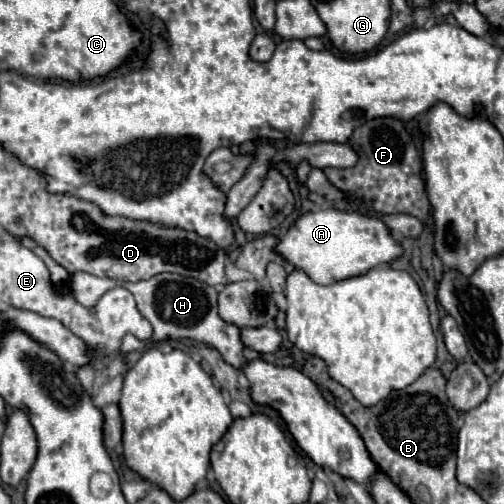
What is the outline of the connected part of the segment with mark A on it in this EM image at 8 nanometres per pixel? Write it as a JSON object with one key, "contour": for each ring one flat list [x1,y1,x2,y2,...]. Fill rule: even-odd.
{"contour":[[334,206,302,214,276,250,282,252,290,264,304,270,316,284,334,284,338,280,362,276,378,264,398,260,404,252,380,218,360,212,344,212]]}

